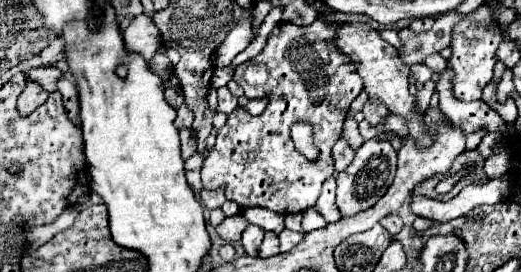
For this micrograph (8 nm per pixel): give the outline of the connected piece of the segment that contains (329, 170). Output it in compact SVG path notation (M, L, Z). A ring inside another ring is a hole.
M317 17L311 25L299 27L295 23L281 21L273 27L269 33L265 49L253 57L253 61L261 61L269 67L269 81L263 87L251 87L243 79L243 71L247 63L241 63L235 67L233 79L245 89L247 99L265 97L269 103L265 111L257 117L249 115L245 109L237 107L229 117L227 123L219 129L215 149L205 157L203 169L201 169L201 181L205 189L221 189L229 201L235 201L239 207L265 207L275 213L303 213L305 209L313 207L317 203L317 197L321 193L321 185L325 179L329 179L335 173L331 147L341 137L343 121L347 117L347 109L351 101L363 91L363 79L357 75L355 63L349 59L349 55L341 53L335 41L337 29L341 23L337 21L325 21ZM293 123L307 123L313 127L313 143L319 149L319 157L315 161L305 159L293 145L291 139L291 125Z

